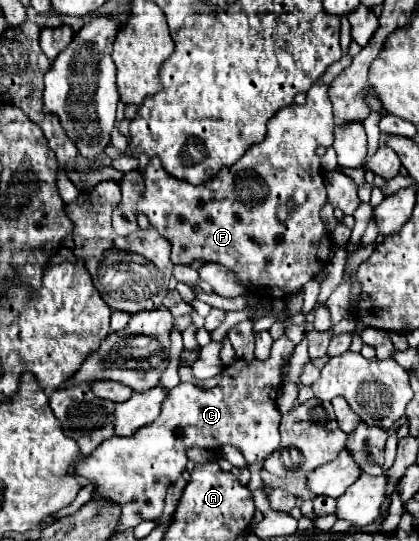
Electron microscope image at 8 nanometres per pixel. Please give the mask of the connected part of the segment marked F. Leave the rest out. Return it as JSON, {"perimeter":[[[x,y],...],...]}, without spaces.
{"perimeter":[[[318,82],[308,90],[304,106],[278,110],[268,122],[266,138],[202,186],[166,176],[158,158],[152,158],[144,172],[124,174],[122,200],[112,212],[112,226],[124,236],[130,226],[134,230],[136,214],[142,212],[172,244],[174,264],[192,264],[198,258],[218,262],[232,270],[250,294],[262,300],[282,300],[316,278],[332,254],[332,242],[320,220],[320,208],[328,196],[316,156],[318,146],[332,142],[334,118],[328,86]]]}

